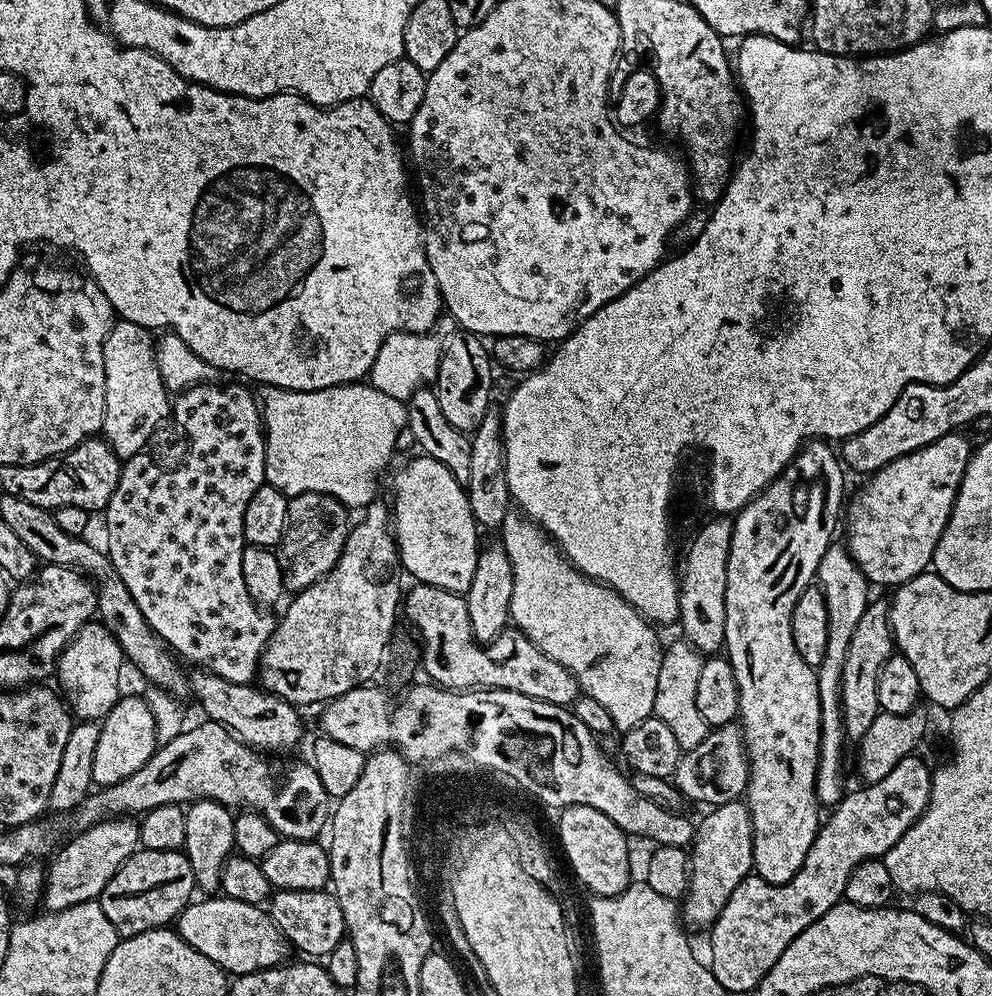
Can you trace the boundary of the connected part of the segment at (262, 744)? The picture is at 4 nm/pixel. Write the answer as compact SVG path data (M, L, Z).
M196 670L189 675L188 687L191 695L196 695L198 703L204 707L209 721L221 724L237 740L248 744L261 754L288 754L300 740L304 724L300 721L297 705L286 702L272 692L265 692L259 686L230 682L213 672Z

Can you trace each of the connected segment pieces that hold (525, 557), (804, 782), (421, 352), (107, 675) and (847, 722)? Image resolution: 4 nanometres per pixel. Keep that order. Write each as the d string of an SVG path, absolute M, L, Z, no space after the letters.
M509 510L498 529L499 539L506 554L510 554L510 566L514 570L514 598L510 598L510 620L515 631L526 634L542 654L554 658L578 682L581 693L595 698L610 713L613 729L629 732L638 722L653 715L657 693L658 670L661 669L665 649L655 627L620 597L620 593L605 584L599 584L582 575L557 548L552 537L540 531L523 512Z
M815 439L808 441L797 452L788 465L782 469L757 494L746 507L735 513L732 521L732 537L728 548L728 561L726 562L726 596L725 596L725 640L723 651L733 668L734 678L737 680L738 702L740 703L738 723L744 734L744 748L748 751L748 790L746 803L748 813L753 826L753 860L752 867L755 875L760 876L771 884L785 884L794 878L794 874L806 862L806 854L814 842L816 832L822 823L822 805L816 797L816 775L818 774L818 750L820 749L820 703L818 702L818 678L816 670L806 662L802 662L802 654L798 654L798 646L794 646L794 634L792 633L792 615L798 598L816 580L816 571L822 562L822 554L834 542L832 536L836 532L836 519L841 519L842 509L846 504L844 496L844 472L845 465L842 463L837 449L827 440Z
M444 314L436 321L433 331L390 334L386 338L386 342L382 342L382 346L378 350L378 358L374 358L374 366L370 373L372 387L382 390L382 394L390 394L390 398L398 398L407 402L415 391L431 385L438 374L438 362L442 358L445 333L453 327L453 324L452 317Z
M88 621L76 632L75 638L60 652L56 671L57 685L75 719L96 722L107 716L122 692L119 690L122 666L124 659L121 647L100 621Z
M873 599L866 606L866 614L862 614L854 634L850 638L850 646L846 650L846 666L842 666L842 686L840 687L840 709L844 723L844 735L849 741L859 742L870 730L870 722L880 715L878 702L878 674L882 666L894 655L892 627L888 617L889 601Z

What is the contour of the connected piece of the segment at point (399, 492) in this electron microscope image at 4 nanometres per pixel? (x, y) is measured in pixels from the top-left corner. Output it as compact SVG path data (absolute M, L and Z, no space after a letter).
M423 454L417 457L417 460L402 465L392 476L390 516L394 521L396 549L400 552L403 571L407 575L409 572L413 576L411 579L421 584L466 594L470 590L470 582L474 582L474 570L480 553L478 543L476 544L478 525L470 510L468 493L465 485L460 484L442 462Z

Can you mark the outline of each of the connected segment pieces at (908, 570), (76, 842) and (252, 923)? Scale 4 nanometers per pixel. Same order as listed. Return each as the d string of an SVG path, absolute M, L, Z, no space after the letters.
M963 431L947 432L942 438L906 454L902 458L894 458L883 468L871 473L868 480L860 488L856 497L846 504L846 520L848 516L848 540L846 547L854 562L868 579L869 585L904 584L920 572L929 571L934 546L938 546L938 538L942 538L942 530L946 530L946 522L950 518L950 510L956 501L958 486L962 482L962 474L966 470L968 460L974 451L973 441L964 437Z
M132 818L104 820L101 824L90 826L90 830L71 837L51 857L52 865L47 865L42 893L43 907L47 911L57 912L78 906L78 902L99 898L106 882L110 882L116 871L137 851L139 843L140 825Z
M223 894L200 899L204 900L197 899L182 909L174 921L174 929L194 950L210 958L226 973L233 977L245 976L263 968L275 968L289 959L288 941L261 905L238 902Z

